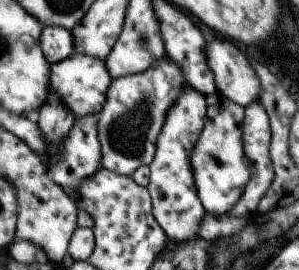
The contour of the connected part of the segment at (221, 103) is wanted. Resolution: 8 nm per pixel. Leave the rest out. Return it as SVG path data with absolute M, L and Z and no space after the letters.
M218 91L205 95L205 110L202 130L190 152L190 170L202 208L211 215L222 215L230 212L250 180L250 170L241 146L244 110L243 106Z

